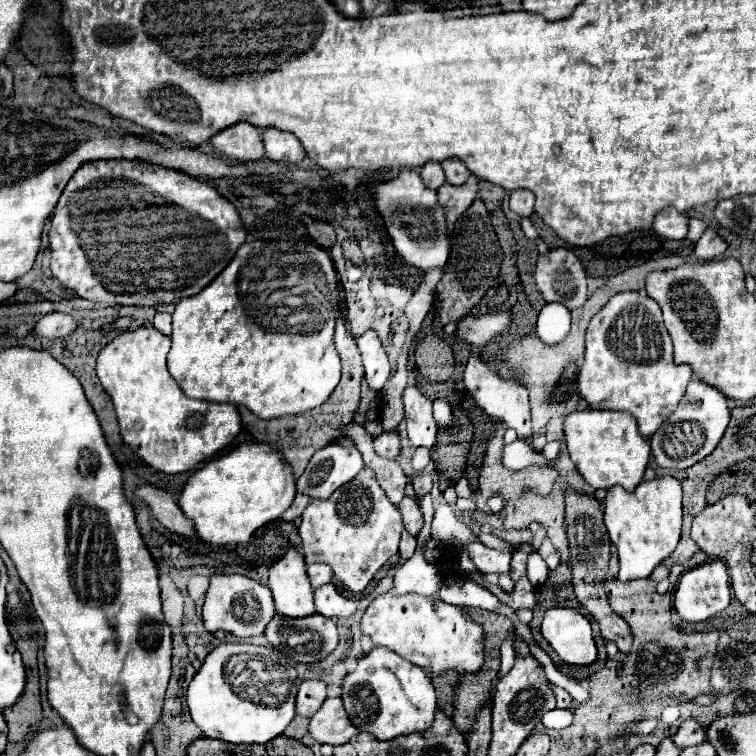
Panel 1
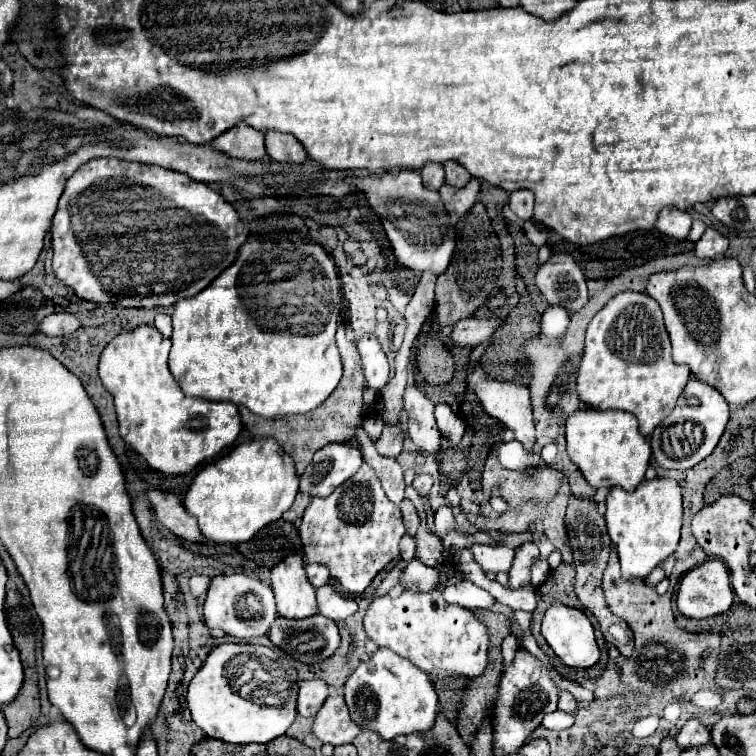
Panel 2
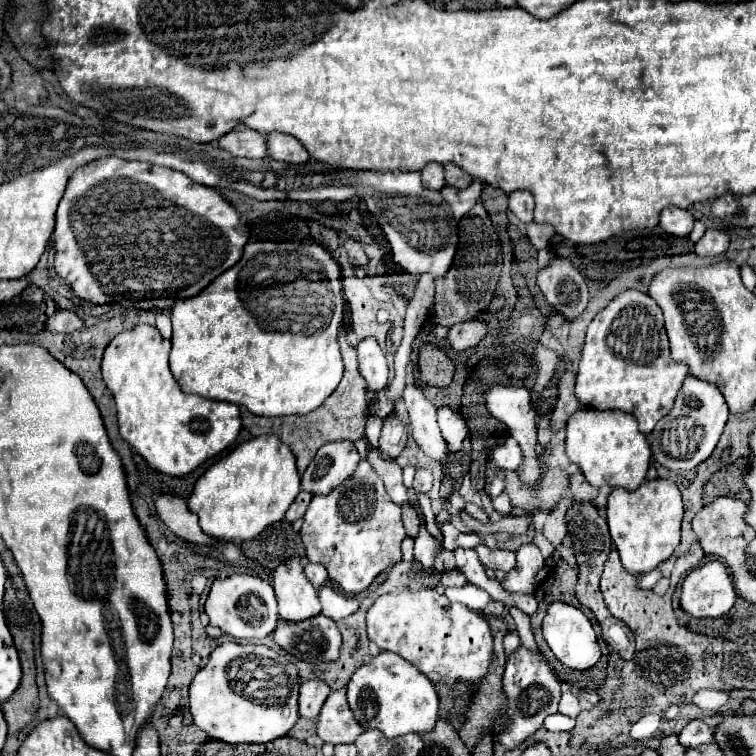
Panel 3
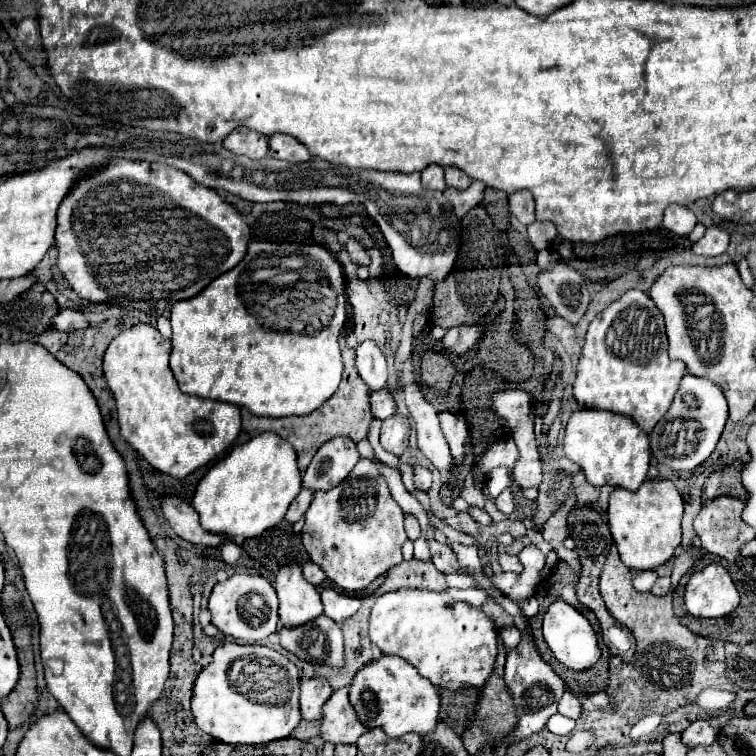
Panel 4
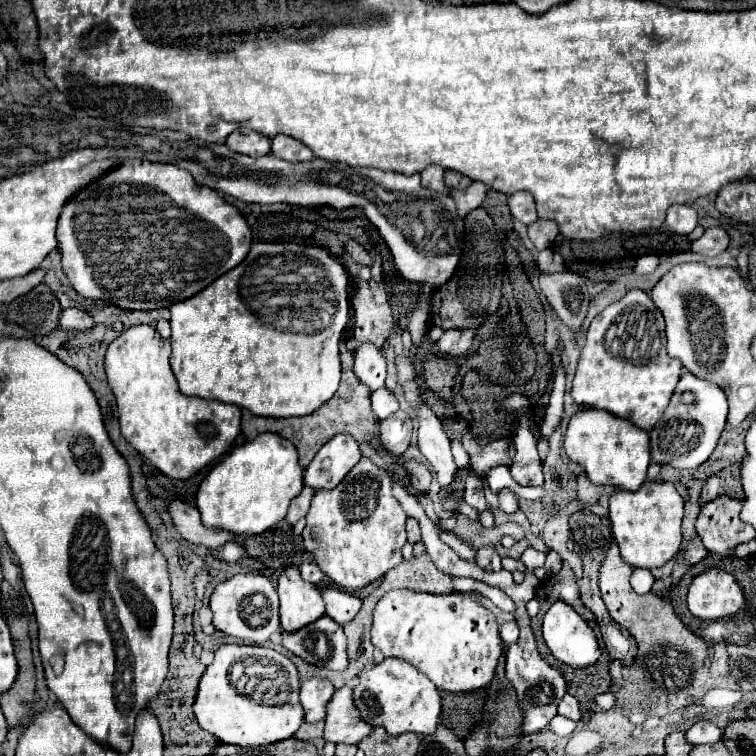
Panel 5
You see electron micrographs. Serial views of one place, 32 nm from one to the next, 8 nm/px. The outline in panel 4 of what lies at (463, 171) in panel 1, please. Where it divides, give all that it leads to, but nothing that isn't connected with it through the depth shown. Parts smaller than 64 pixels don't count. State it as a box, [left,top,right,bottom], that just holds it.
[444,168,472,190]

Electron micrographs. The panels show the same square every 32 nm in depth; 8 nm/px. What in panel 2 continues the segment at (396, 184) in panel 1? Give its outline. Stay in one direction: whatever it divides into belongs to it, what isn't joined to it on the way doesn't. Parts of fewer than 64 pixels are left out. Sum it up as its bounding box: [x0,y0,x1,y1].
[358,170,455,274]

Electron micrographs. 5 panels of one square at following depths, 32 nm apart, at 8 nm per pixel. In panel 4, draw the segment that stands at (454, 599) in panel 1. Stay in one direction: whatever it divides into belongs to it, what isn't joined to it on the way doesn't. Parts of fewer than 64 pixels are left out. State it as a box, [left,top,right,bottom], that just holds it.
[446,588,488,608]

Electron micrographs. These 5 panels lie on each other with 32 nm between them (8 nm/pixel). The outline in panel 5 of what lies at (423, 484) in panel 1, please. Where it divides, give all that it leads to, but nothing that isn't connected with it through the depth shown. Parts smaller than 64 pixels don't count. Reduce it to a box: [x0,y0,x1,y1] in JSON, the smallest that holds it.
[398,456,432,492]

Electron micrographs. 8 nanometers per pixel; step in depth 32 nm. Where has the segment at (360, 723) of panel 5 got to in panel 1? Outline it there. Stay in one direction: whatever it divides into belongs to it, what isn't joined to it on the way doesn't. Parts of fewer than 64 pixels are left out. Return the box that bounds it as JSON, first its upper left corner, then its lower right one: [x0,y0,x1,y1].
[308,696,358,746]

